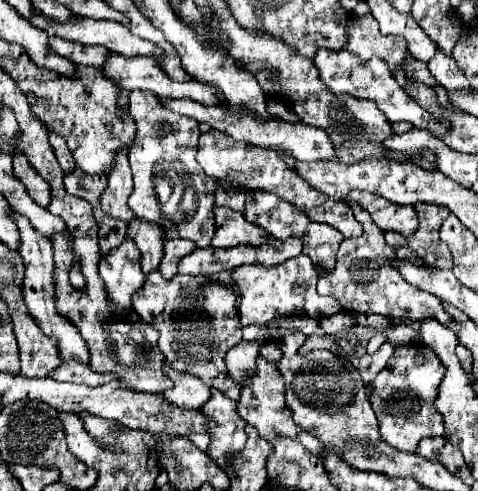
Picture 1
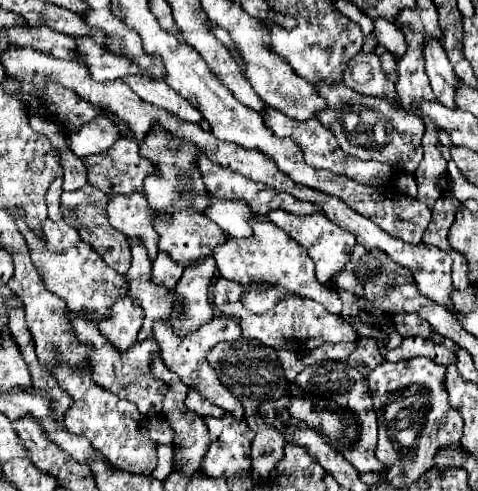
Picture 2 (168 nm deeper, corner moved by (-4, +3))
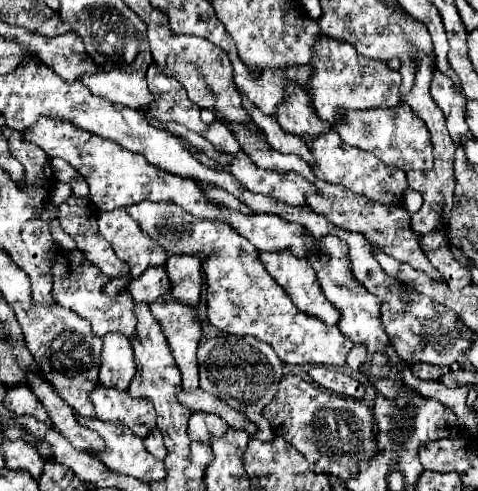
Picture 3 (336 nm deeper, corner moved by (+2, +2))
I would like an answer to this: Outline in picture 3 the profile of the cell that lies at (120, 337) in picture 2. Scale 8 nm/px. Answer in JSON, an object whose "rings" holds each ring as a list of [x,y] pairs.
{"rings":[[[104,335],[102,337],[102,365],[100,365],[100,385],[128,389],[134,373],[134,353],[130,341],[122,335]]]}

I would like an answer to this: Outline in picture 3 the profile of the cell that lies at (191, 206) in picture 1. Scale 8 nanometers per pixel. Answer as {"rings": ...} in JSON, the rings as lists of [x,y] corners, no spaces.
{"rings":[[[168,255],[166,271],[172,281],[172,295],[188,305],[198,305],[202,289],[202,255]]]}

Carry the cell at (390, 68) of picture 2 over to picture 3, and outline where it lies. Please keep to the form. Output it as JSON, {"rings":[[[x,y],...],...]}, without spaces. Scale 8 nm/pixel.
{"rings":[[[320,33],[314,47],[314,59],[310,59],[310,63],[314,63],[314,79],[310,79],[310,91],[314,91],[314,109],[316,115],[328,123],[336,121],[338,109],[370,109],[382,105],[392,107],[400,103],[402,75],[376,59],[360,57],[352,45],[346,45],[340,39],[330,39],[330,35]]]}

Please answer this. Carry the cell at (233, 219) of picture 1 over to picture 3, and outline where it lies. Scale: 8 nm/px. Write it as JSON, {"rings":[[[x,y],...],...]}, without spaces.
{"rings":[[[260,251],[260,263],[266,267],[266,271],[284,287],[284,291],[290,295],[290,299],[294,301],[294,305],[308,313],[308,315],[314,315],[318,319],[322,319],[324,323],[328,325],[336,325],[338,319],[340,319],[340,313],[336,311],[336,307],[324,297],[320,285],[318,285],[318,279],[316,279],[316,273],[312,269],[312,265],[306,261],[306,259],[294,259],[294,255],[290,255],[290,251],[276,251],[276,253],[264,253]]]}

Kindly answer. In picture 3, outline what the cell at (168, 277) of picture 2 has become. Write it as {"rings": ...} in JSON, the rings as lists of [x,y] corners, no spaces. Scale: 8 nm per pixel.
{"rings":[[[148,267],[138,279],[132,279],[128,291],[132,293],[134,301],[148,301],[152,303],[162,293],[170,291],[170,279],[164,267]]]}

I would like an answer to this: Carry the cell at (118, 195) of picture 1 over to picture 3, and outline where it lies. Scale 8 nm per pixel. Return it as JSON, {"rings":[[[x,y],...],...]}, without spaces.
{"rings":[[[126,209],[100,213],[98,231],[112,245],[114,253],[130,265],[132,277],[142,275],[150,265],[166,263],[168,253],[130,219]]]}

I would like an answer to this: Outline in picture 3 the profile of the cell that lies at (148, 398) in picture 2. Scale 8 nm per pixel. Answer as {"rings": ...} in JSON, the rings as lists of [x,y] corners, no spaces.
{"rings":[[[98,387],[90,393],[98,419],[130,427],[136,435],[146,437],[156,427],[154,405],[148,399],[134,399],[128,391],[114,391],[114,387]]]}

